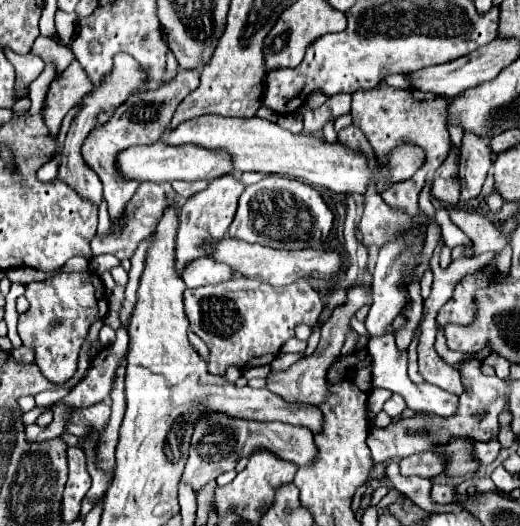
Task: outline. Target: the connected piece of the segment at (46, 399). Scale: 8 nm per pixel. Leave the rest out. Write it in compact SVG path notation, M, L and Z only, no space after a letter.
M59 387L54 390L47 390L37 394L35 398L36 406L47 407L65 397L72 388Z

